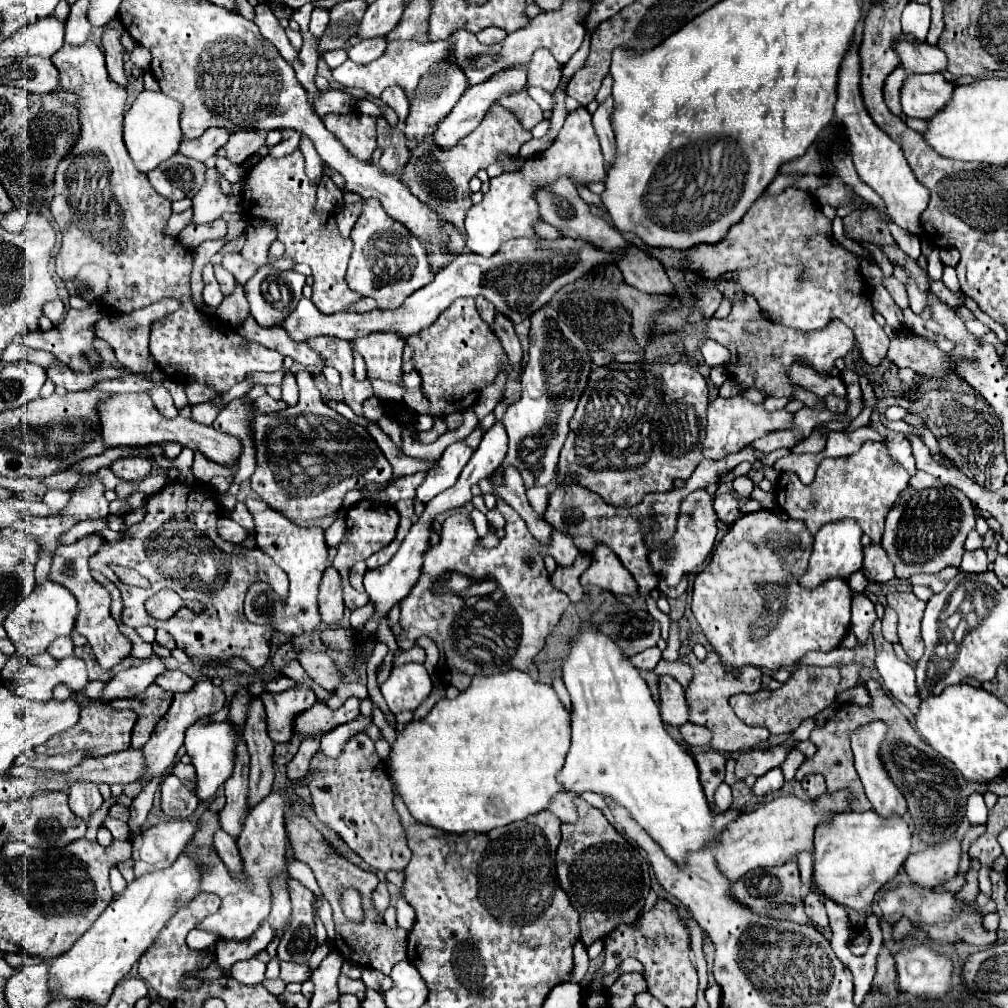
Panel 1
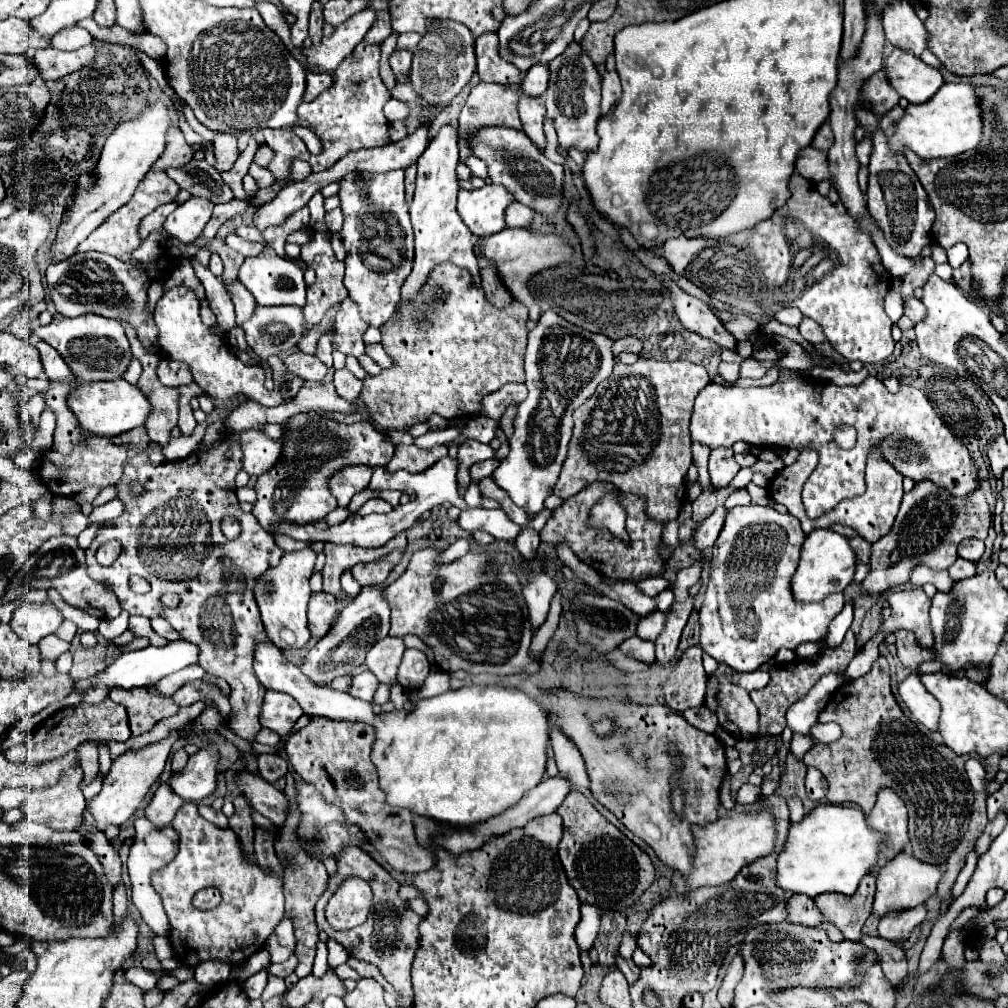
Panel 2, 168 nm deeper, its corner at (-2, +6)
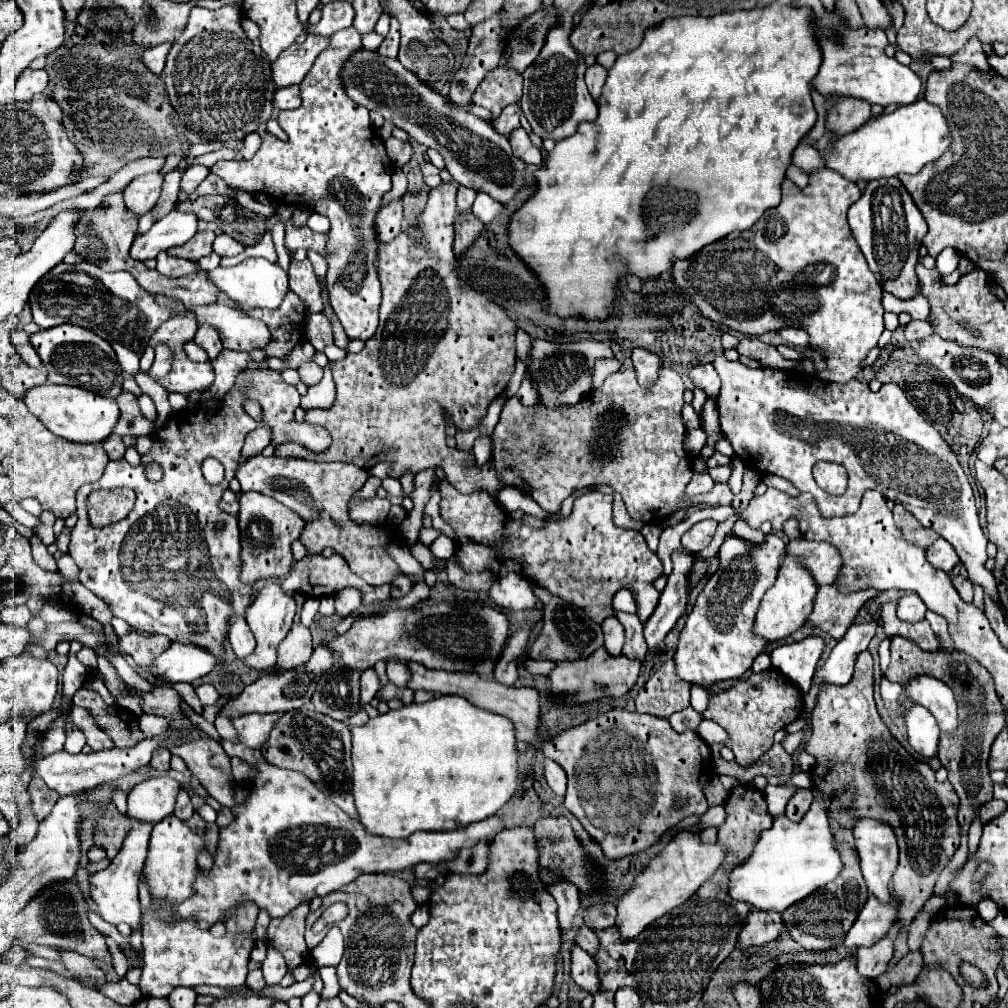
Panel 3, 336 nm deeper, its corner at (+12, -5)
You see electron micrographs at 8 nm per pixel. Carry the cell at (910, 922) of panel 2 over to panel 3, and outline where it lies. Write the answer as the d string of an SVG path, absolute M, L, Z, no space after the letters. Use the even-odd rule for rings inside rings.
M880 945L858 947L856 961L858 961L860 975L864 975L868 979L880 977L886 971L892 955L894 955L894 947L880 947Z

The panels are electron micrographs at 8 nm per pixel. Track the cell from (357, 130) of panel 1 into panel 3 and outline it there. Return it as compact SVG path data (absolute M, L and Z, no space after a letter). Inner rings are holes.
M354 27L334 33L330 47L320 53L300 83L302 105L294 111L280 111L278 115L288 143L262 133L262 149L250 161L218 161L212 173L232 187L248 193L264 193L278 203L298 205L300 201L330 219L332 227L326 243L330 305L350 339L368 341L378 327L380 307L376 259L382 241L378 239L374 221L380 211L380 199L392 187L390 177L394 167L384 143L374 135L368 109L348 99L340 79L344 63L360 49L362 41Z

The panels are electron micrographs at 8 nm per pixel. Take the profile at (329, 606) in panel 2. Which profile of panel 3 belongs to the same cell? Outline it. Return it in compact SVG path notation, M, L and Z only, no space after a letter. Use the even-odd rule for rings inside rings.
M296 623L288 631L286 639L278 645L276 669L284 671L284 669L304 665L304 663L308 663L310 655L312 655L312 633L302 623Z

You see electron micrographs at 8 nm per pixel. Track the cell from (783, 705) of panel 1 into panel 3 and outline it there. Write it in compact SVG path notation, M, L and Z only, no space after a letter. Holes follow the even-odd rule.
M770 667L762 673L752 673L732 689L710 697L710 707L704 711L704 717L716 721L730 733L728 747L736 755L736 763L750 767L774 745L774 733L796 721L802 715L802 709L802 691L782 671Z

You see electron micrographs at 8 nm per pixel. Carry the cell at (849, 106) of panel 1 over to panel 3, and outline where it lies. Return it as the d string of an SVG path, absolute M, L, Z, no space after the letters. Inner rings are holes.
M892 177L868 181L862 197L848 211L848 223L882 289L900 299L914 297L920 291L914 267L918 265L918 249L928 227L900 179Z

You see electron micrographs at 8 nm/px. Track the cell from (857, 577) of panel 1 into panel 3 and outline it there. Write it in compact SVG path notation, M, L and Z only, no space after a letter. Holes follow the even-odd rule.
M810 635L790 645L778 645L770 651L772 665L788 675L788 679L794 681L804 693L808 693L812 675L824 653L824 647L826 641L818 635Z

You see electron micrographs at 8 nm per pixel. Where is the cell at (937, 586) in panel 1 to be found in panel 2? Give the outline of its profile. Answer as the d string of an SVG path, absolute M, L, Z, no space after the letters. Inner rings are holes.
M958 558L950 568L948 568L950 576L958 582L958 580L964 580L964 578L970 578L970 576L976 576L978 574L978 566L972 564L970 560L962 560Z

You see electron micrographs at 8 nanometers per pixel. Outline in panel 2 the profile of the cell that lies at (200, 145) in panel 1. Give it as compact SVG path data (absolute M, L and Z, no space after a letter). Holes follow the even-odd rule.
M170 128L166 132L166 148L162 152L162 156L154 162L152 170L168 170L168 168L182 168L192 160L194 150L190 148L190 144L184 140L184 134L180 132L180 128Z

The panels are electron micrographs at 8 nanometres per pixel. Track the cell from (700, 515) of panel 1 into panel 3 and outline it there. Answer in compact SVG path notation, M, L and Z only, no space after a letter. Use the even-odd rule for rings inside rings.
M701 428L688 430L684 441L684 449L688 454L696 456L706 443L706 435Z

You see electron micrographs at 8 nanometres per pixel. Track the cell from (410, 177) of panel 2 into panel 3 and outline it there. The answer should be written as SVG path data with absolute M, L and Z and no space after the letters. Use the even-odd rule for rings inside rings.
M396 199L396 203L386 203L378 215L376 215L376 229L380 231L380 239L382 243L392 241L396 235L400 235L400 225L404 219L404 211L402 211L402 201Z

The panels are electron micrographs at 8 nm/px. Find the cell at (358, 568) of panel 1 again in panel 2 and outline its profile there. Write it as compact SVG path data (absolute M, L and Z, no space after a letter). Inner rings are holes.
M346 571L341 577L341 587L343 592L351 598L357 596L361 590L360 584L356 582L351 571Z

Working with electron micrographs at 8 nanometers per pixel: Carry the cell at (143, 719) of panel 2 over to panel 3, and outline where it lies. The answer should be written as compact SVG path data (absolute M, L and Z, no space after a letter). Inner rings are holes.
M78 689L72 697L72 703L88 709L94 715L96 723L110 735L116 747L134 747L136 743L140 743L140 739L144 739L144 733L138 725L138 717L126 709L104 703L98 693Z

